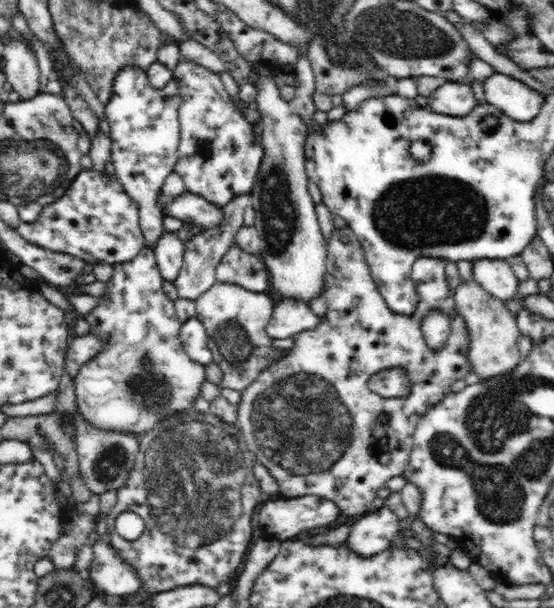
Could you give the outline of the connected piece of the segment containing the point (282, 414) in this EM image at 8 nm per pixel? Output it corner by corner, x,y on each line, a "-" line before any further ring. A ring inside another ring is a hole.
348,225
336,228
332,232
330,239
327,241
326,249
326,275
323,291
326,302
328,302
328,311
326,311
326,315
320,319
320,325
316,326
314,329
304,330
294,335
292,337
294,340
292,349
284,352
266,370
261,371
261,374
258,375
246,389
241,391
241,402
237,407
238,415
236,415
234,425
243,433
244,440
246,440
250,450
255,453
257,461
268,467
268,472
270,472
270,475
278,482
279,493
284,493
284,497
295,498
314,494
318,497
333,501
344,515
358,515
359,518
366,512
371,511
370,509
372,509
372,507
370,507
370,505
372,505
372,501
374,501
374,498
376,497
376,491
385,487
388,479
392,479
392,477
396,477
396,475
402,475
406,467
408,467
408,459
412,451
412,443
414,443
414,431
424,413
426,413
430,407
436,405
439,401
442,401
446,394
451,393
450,386
452,383
458,381
458,379
472,379
472,370
470,370
470,364
468,363
470,334
468,334
468,329
466,329
465,320
456,310
456,303
454,300
455,294
448,286
448,281
444,274
446,262
443,259
418,258
413,263
411,279
414,281
416,292
418,293
418,307
413,315
401,315
392,312
388,308
388,305
386,305
385,300
378,290
377,284
373,281
373,277
371,276
371,271
364,253
364,247
362,247
360,240
-
433,310
438,310
438,312
442,312
450,318
451,330
447,339
448,343
446,343
440,351
435,351
426,344
424,334
422,334
422,328
420,328
422,327
422,321
-
396,367
399,367
406,372
407,378
411,383
411,394
400,396
399,398
385,398
370,391
370,388
367,386
367,379
370,378
372,374
-
382,413
386,413
388,418
390,418
390,423
385,427
379,423
379,418

